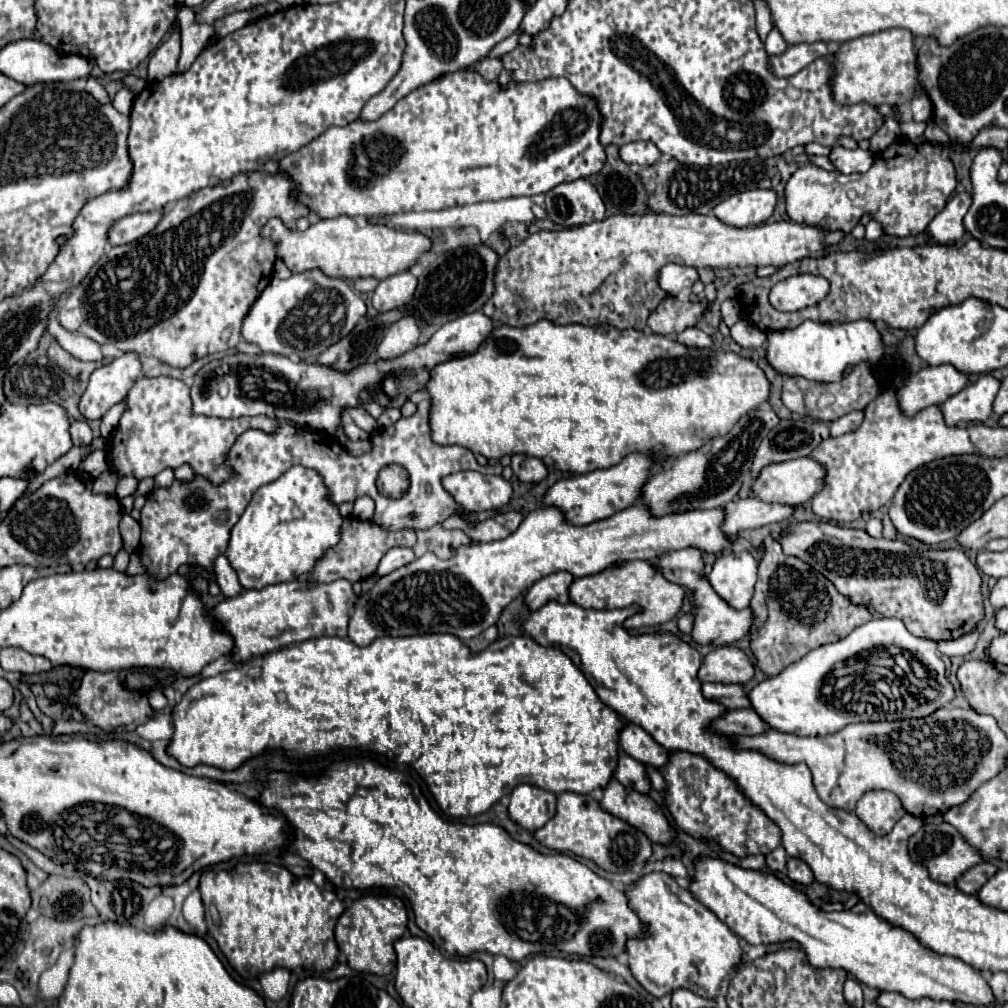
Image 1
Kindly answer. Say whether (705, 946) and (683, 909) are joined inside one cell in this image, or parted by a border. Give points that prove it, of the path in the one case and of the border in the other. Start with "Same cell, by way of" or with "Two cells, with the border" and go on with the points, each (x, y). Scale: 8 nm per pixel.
Same cell, by way of (705, 941)

